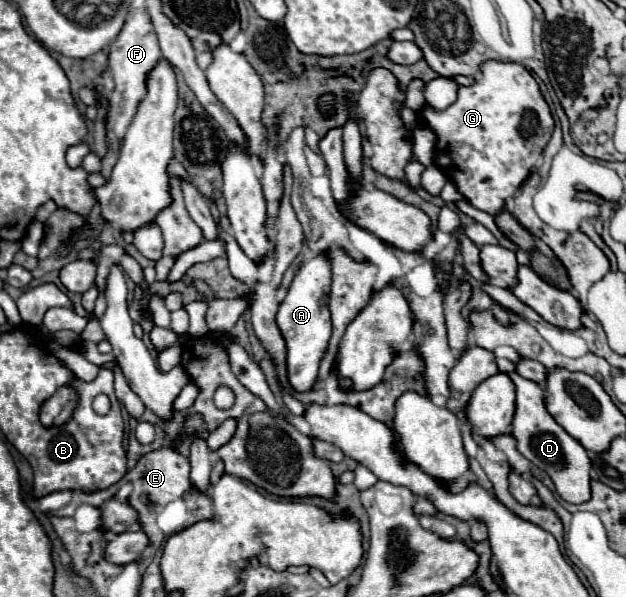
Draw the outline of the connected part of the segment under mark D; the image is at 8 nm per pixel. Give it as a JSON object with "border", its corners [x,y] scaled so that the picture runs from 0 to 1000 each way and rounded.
{"border":[[[812,625],[824,648],[824,692],[818,702],[818,732],[827,742],[827,755],[853,776],[859,786],[879,796],[888,812],[891,829],[907,843],[933,843],[942,836],[942,765],[920,735],[914,735],[885,702],[869,688],[869,658],[866,648],[847,635]]]}

